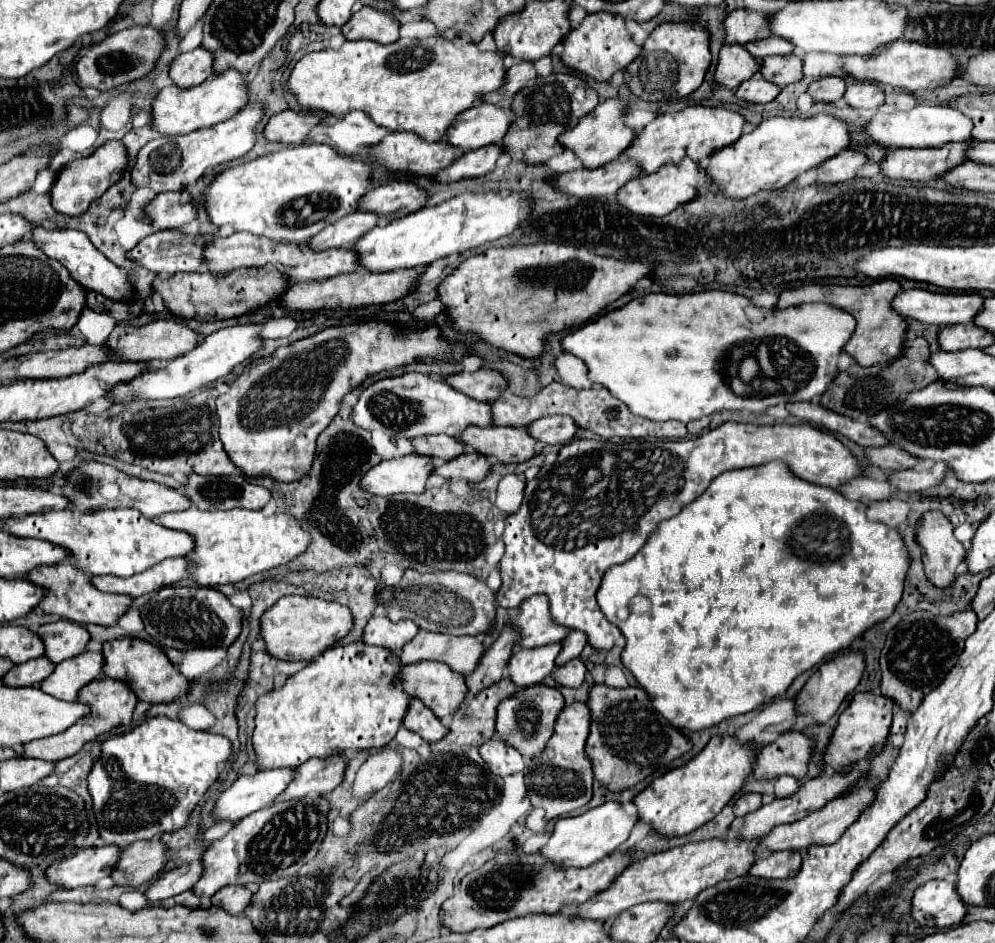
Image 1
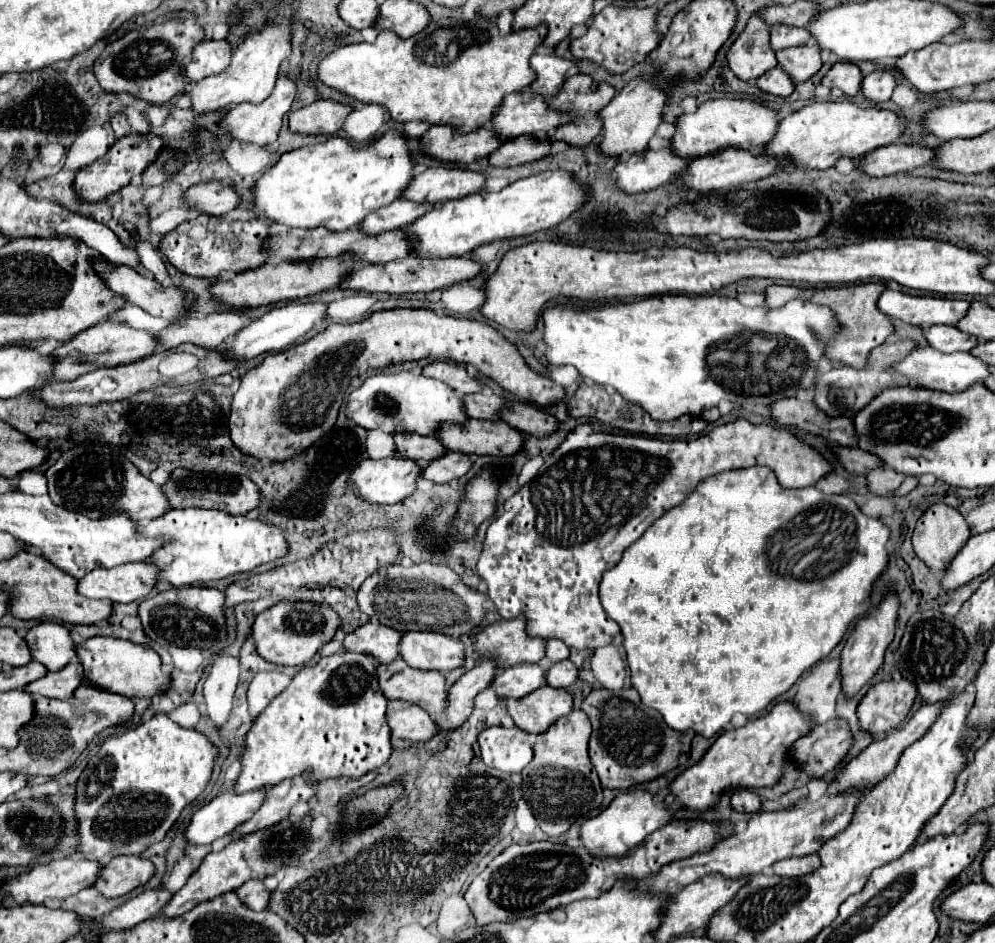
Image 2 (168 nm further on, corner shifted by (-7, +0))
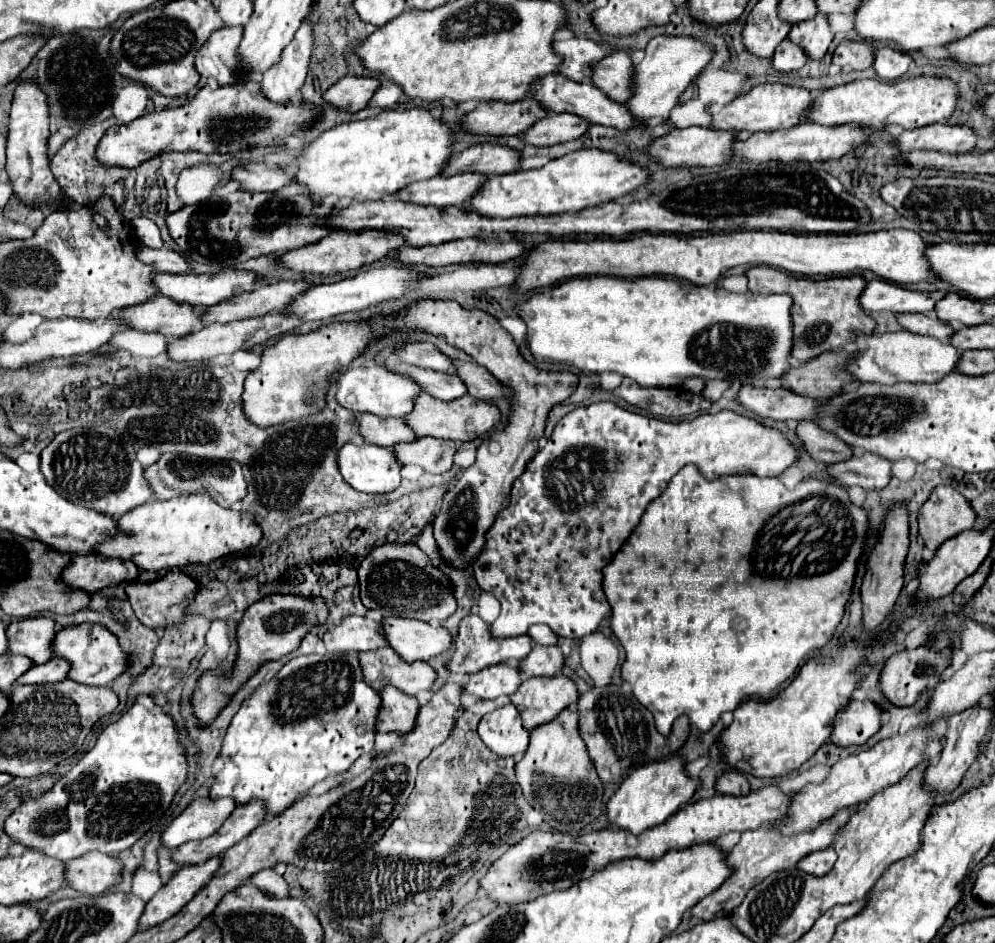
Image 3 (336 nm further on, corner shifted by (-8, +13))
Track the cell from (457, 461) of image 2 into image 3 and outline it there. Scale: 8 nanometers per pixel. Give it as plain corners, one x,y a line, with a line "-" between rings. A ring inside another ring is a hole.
419,437
411,443
393,445
393,453
401,465
419,465
429,473
445,473
453,465
455,441

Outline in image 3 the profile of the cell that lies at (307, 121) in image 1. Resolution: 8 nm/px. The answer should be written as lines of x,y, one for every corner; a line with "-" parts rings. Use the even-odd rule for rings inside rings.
347,75
343,79
339,79
327,93
325,93
325,101
345,109
345,111
359,111
365,109
369,99
373,97
373,93
379,89
381,81
375,77
353,77

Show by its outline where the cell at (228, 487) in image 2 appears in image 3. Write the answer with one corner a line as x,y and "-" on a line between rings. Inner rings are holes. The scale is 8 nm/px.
163,453
157,463
145,469
145,481
149,483
155,499
171,499
179,495
209,495
221,507
231,507
247,493
247,483
237,461
197,459
181,453

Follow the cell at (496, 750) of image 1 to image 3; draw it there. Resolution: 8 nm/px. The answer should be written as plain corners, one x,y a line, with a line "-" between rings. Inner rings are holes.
513,703
497,707
479,723
479,737
501,757
523,755
529,745
529,731
521,725
521,715

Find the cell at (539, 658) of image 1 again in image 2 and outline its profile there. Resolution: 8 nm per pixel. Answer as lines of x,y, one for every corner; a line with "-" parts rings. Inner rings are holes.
516,664
498,672
494,690
500,698
524,698
546,682
546,670
540,664

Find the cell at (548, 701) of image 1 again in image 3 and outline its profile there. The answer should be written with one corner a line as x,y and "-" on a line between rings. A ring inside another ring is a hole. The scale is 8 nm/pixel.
533,677
511,695
527,731
553,721
563,709
577,703
577,685
569,677

